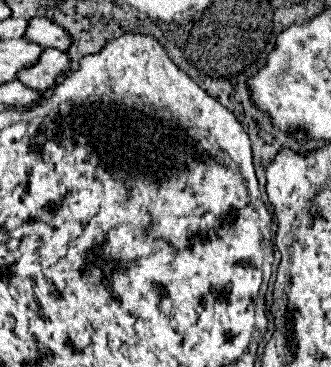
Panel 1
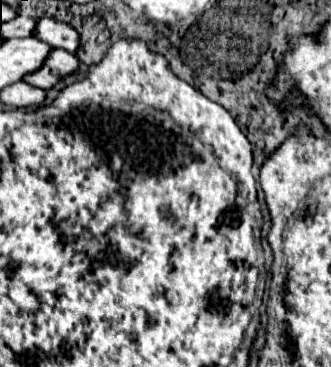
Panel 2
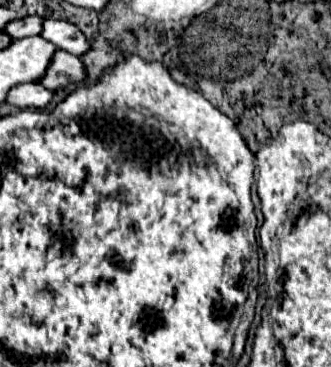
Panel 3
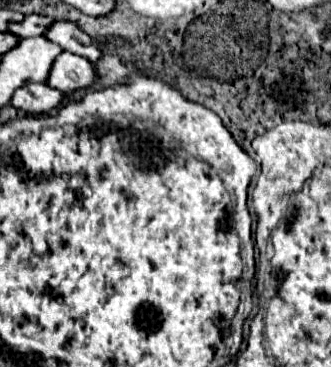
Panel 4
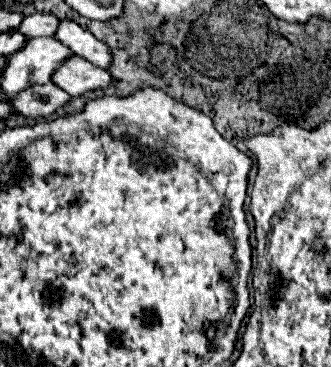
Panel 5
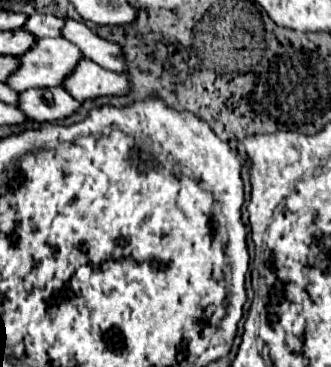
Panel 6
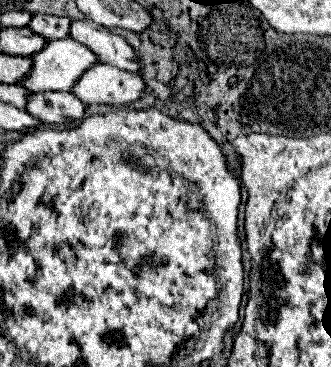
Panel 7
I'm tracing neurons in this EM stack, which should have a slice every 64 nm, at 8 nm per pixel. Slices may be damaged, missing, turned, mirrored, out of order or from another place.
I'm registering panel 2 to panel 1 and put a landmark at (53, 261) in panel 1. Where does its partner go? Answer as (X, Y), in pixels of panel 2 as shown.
(53, 261)

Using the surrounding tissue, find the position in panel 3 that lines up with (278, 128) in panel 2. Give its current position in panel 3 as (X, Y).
(278, 128)

